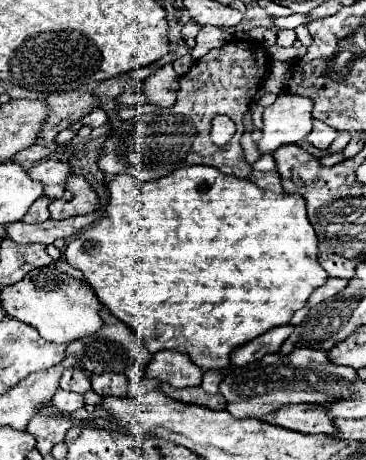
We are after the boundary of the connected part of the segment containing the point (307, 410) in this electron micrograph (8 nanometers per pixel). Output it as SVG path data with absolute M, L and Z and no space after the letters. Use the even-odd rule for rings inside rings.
M285 405L279 411L269 413L265 421L299 433L337 433L331 415L327 415L327 411L321 409L321 405Z

